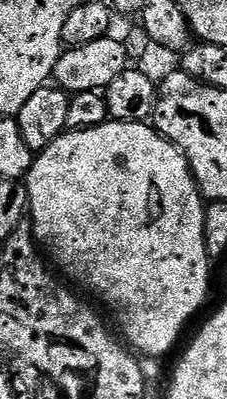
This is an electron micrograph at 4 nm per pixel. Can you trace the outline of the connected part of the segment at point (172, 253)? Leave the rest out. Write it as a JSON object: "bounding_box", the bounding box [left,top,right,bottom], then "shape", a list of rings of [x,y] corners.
{"bounding_box":[23,120,211,358],"shape":[[[110,120],[95,128],[69,130],[60,134],[48,148],[40,151],[34,157],[33,167],[29,169],[23,185],[27,195],[27,218],[28,221],[33,221],[31,233],[39,243],[40,249],[46,255],[49,253],[57,261],[56,269],[58,271],[61,269],[67,277],[82,282],[91,293],[98,294],[109,305],[110,312],[117,317],[117,322],[121,325],[122,332],[125,333],[124,341],[138,355],[150,354],[151,357],[157,358],[160,354],[167,353],[180,340],[185,325],[200,312],[201,305],[204,304],[205,297],[209,294],[211,259],[205,243],[205,207],[207,202],[193,178],[193,170],[189,167],[189,161],[186,160],[184,152],[175,143],[167,141],[149,122],[114,122]]]}

